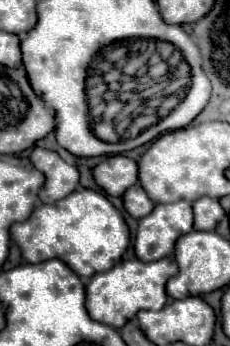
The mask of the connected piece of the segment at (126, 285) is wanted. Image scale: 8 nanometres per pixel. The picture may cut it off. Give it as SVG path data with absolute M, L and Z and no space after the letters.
M163 257L153 263L143 263L139 259L123 261L109 271L93 275L91 283L87 285L87 311L91 319L121 329L129 319L137 317L137 311L163 307L167 303L165 283L177 273L179 267L173 257Z

